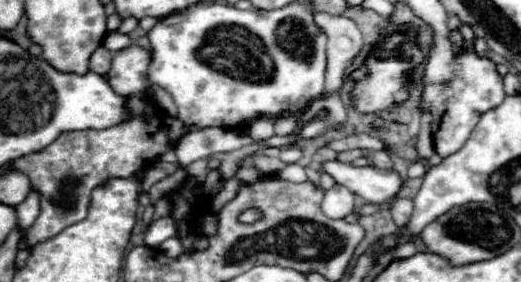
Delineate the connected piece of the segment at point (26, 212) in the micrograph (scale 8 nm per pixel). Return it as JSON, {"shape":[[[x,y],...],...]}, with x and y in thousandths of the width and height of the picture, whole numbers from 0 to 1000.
{"shape":[[[61,674],[61,681],[54,688],[54,702],[50,702],[38,730],[31,730],[31,780],[35,780],[35,801],[31,801],[31,809],[35,809],[38,830],[42,830],[42,844],[38,844],[38,858],[35,858],[35,887],[46,887],[46,879],[50,879],[54,809],[58,809],[61,787],[69,780],[73,752],[77,752],[77,738],[73,738],[73,688]]]}

